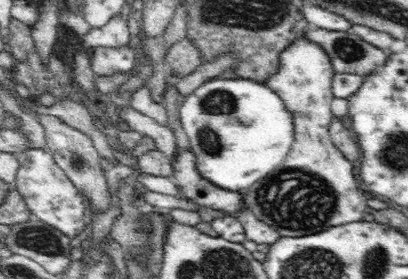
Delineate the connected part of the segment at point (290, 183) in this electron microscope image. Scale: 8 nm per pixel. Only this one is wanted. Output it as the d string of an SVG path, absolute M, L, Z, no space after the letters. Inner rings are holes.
M300 34L281 52L279 56L279 71L266 80L266 85L282 98L286 109L292 113L294 119L294 142L288 156L276 167L272 174L255 182L246 189L248 208L258 217L258 220L274 228L281 237L285 236L308 236L322 232L330 226L348 224L356 220L364 220L367 200L366 194L358 188L358 180L354 176L357 164L349 161L335 147L329 130L332 118L331 102L335 97L332 92L332 78L336 74L328 54L322 46L308 41Z

